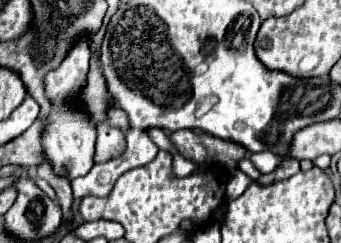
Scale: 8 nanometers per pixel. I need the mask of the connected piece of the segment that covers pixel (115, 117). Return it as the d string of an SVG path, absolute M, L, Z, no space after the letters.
M112 105L112 109L108 111L108 119L110 119L110 125L114 127L120 127L124 133L128 131L128 117L122 109L118 109L116 105Z

